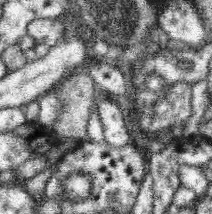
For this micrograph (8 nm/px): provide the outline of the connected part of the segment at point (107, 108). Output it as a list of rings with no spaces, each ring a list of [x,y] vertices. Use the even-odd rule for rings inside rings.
[[[118,99],[98,100],[96,103],[101,119],[104,142],[116,147],[126,147],[136,142],[131,136],[123,118],[125,107]]]

